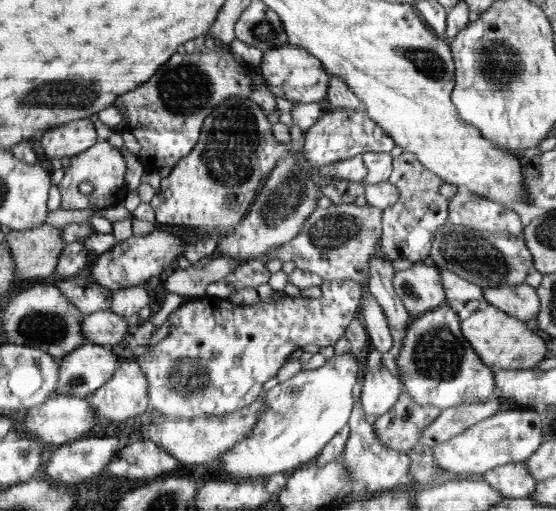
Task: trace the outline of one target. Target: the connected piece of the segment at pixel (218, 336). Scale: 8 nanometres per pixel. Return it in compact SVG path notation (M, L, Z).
M336 280L332 282L324 281L321 284L322 297L316 300L312 298L289 298L287 294L281 300L278 300L276 304L259 303L253 306L237 306L234 305L228 299L215 299L208 295L186 301L177 310L174 310L169 314L170 327L168 328L168 335L160 340L156 345L149 348L147 353L144 353L137 357L137 362L142 366L142 372L146 374L146 380L149 381L149 410L155 415L160 412L164 414L164 419L172 418L197 418L198 416L222 416L222 414L228 414L228 412L234 412L238 408L244 408L244 406L250 407L260 398L260 392L262 392L262 386L264 382L268 382L270 378L276 377L280 366L288 360L288 356L298 350L302 349L302 346L307 344L313 344L319 346L319 348L326 348L326 346L334 346L346 332L348 324L352 322L352 318L356 316L358 312L358 306L360 306L360 282L354 282L354 280Z

